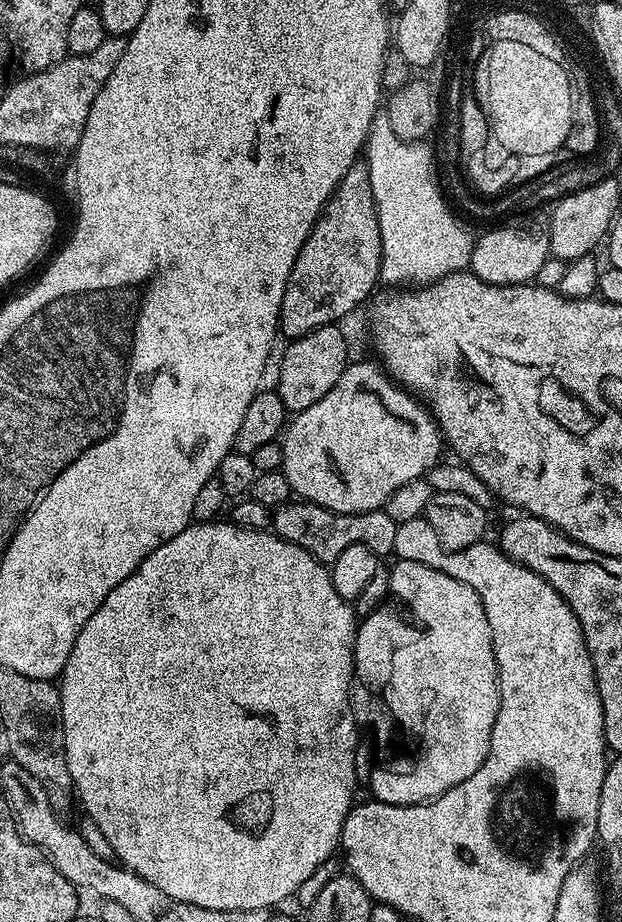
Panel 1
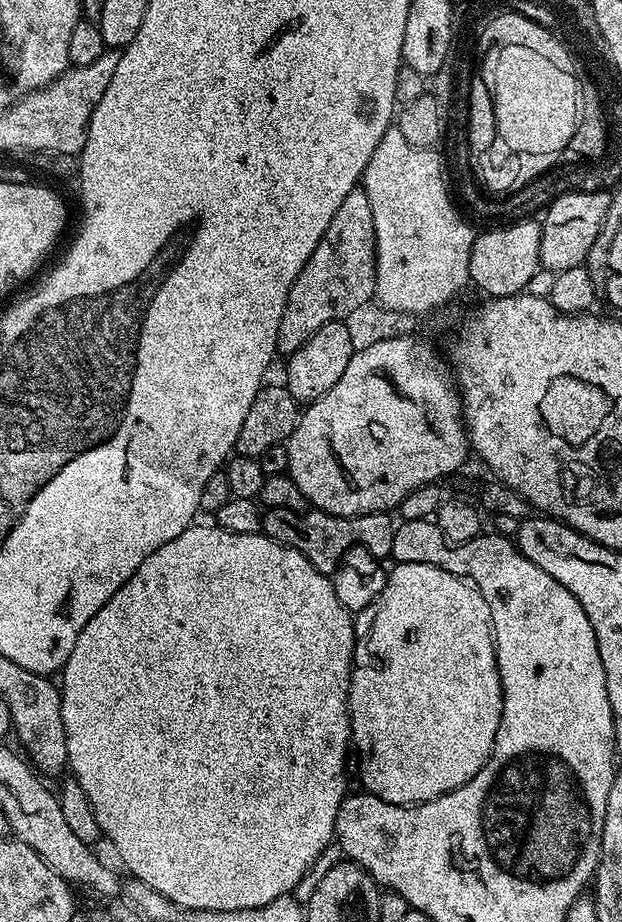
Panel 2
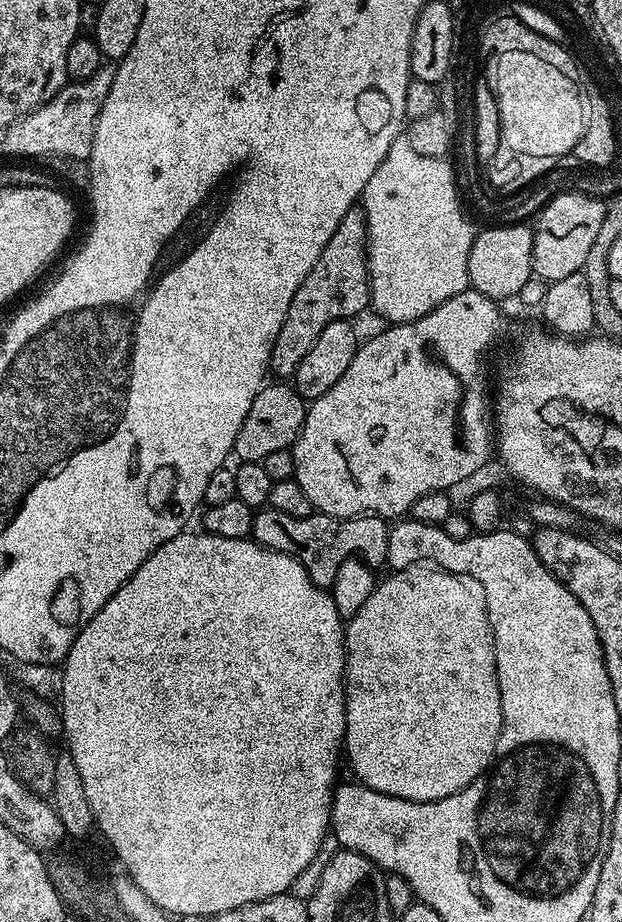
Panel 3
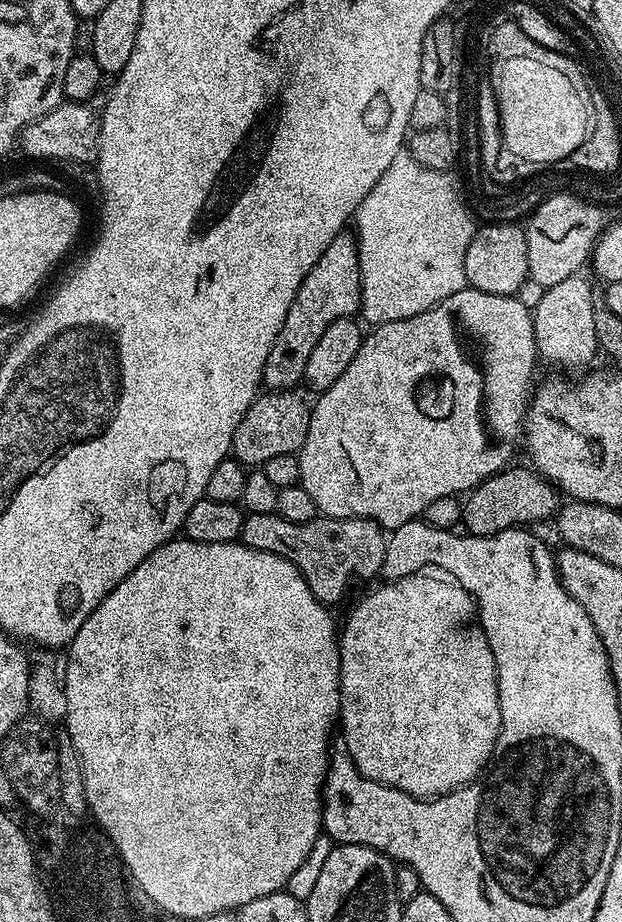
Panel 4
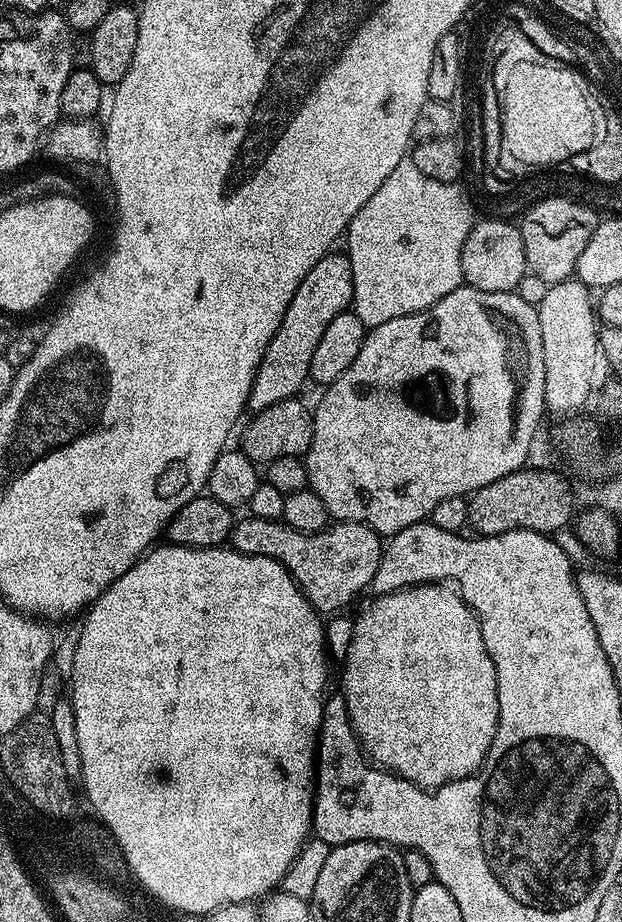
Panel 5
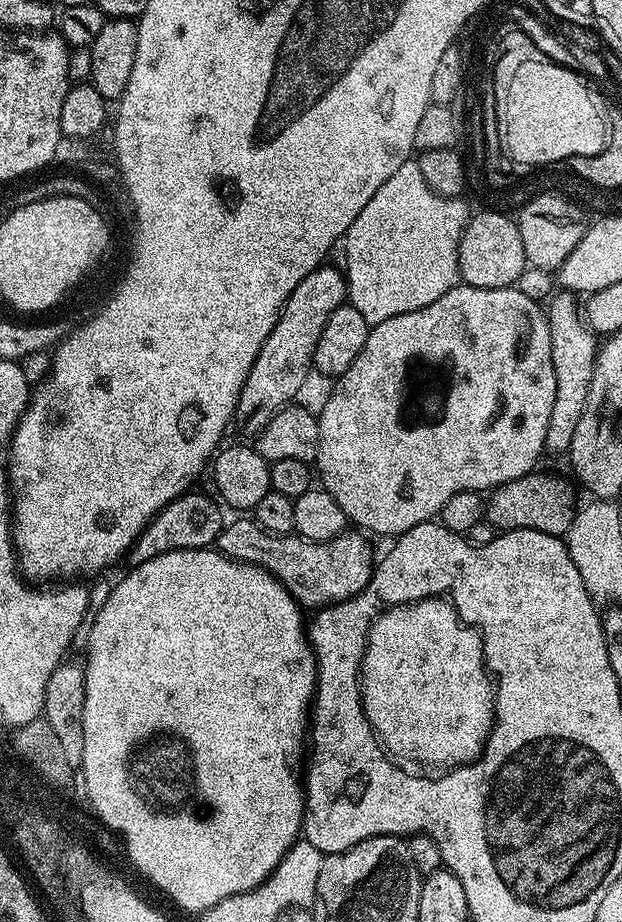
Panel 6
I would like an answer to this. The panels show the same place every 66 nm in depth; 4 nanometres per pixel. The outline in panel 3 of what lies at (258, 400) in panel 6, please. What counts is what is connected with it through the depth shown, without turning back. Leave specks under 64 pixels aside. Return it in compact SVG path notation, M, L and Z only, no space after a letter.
M353 210L338 222L338 230L330 234L330 242L322 250L318 262L314 262L314 270L306 274L302 286L298 286L298 294L294 294L294 302L290 302L290 310L286 310L286 318L282 322L282 330L278 330L278 338L270 354L270 372L276 378L295 377L302 358L306 358L310 346L335 320L351 321L352 316L359 314L363 308L369 307L368 298L368 224L364 221L363 211Z

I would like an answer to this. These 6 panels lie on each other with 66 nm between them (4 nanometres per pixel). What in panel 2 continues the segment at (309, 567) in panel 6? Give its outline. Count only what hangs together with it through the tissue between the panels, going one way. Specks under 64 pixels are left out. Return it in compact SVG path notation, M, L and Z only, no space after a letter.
M269 508L262 516L262 531L271 540L298 550L322 575L331 577L346 550L359 546L377 558L392 555L396 524L387 512L371 512L365 516L335 516L329 512L309 510L295 512L289 508Z

